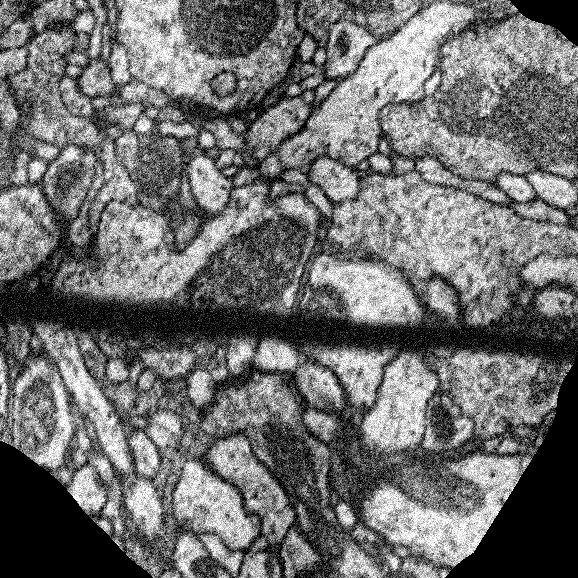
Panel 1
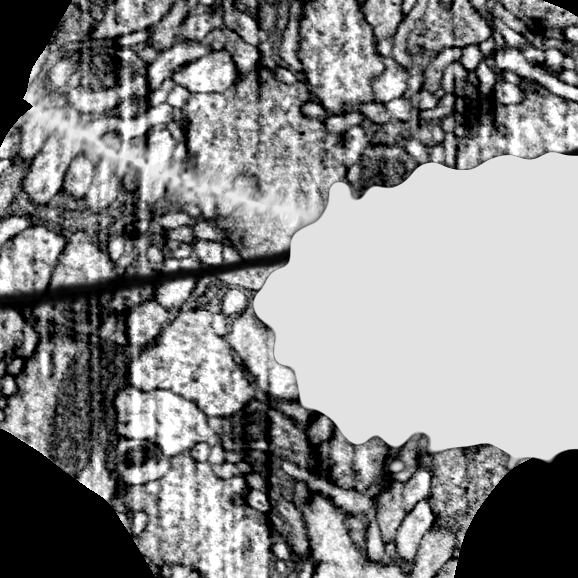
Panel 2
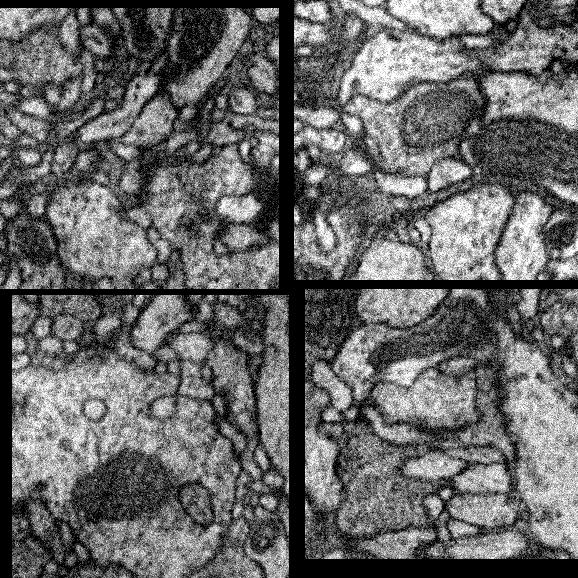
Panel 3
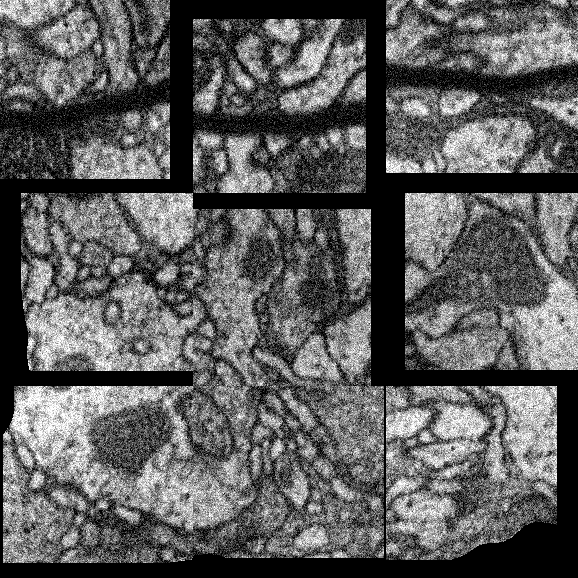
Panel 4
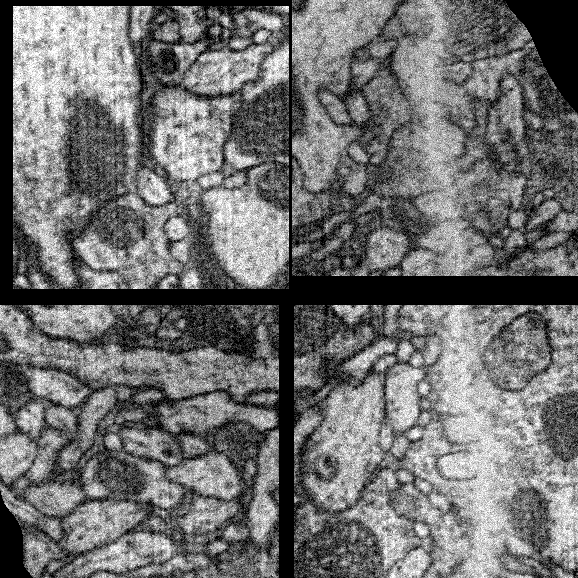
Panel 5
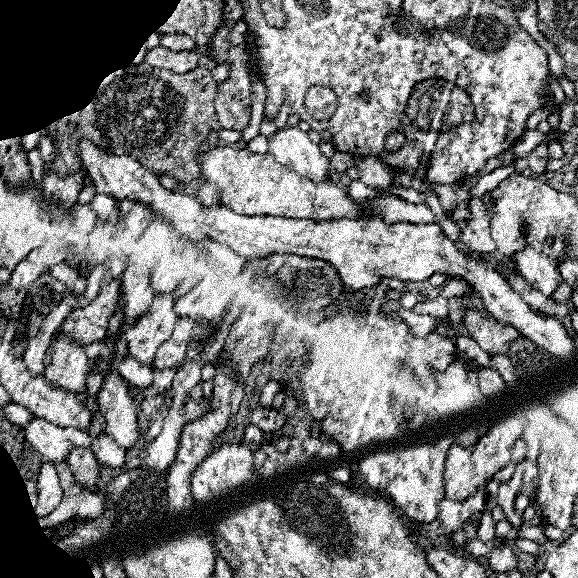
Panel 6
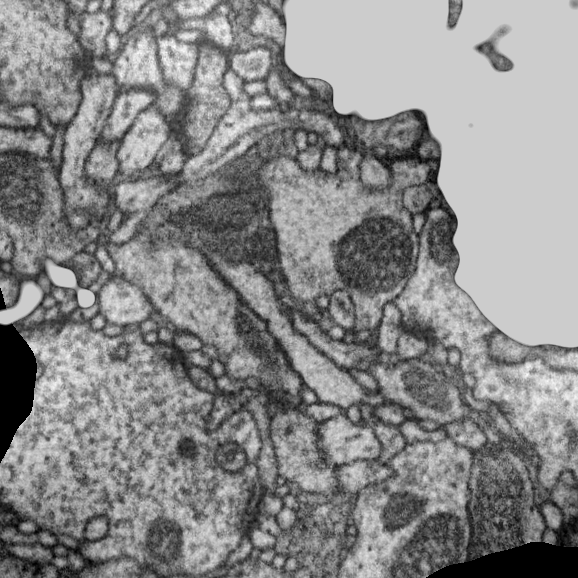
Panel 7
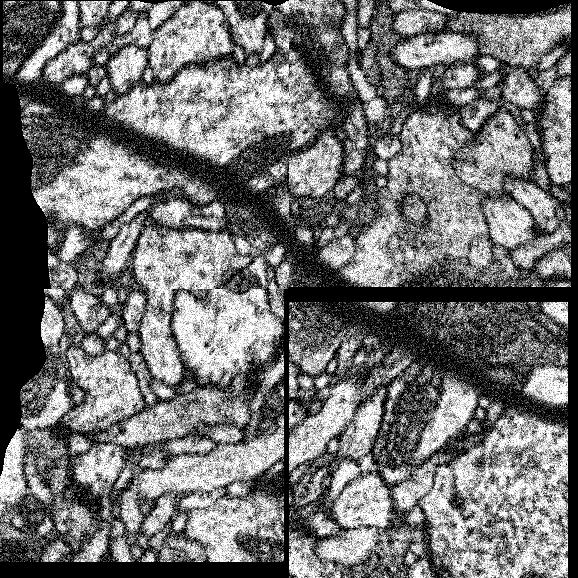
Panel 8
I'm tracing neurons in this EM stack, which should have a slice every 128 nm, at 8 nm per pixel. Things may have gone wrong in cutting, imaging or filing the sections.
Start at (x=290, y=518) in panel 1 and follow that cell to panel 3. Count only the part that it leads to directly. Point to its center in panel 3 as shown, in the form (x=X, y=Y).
(x=389, y=62)

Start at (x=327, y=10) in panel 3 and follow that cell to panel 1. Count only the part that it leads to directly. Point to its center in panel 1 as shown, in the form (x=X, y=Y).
(x=148, y=457)

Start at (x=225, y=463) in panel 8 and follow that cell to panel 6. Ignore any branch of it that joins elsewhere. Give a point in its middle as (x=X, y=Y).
(x=531, y=363)

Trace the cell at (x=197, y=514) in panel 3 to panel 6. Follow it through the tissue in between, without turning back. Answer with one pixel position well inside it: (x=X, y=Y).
(x=437, y=104)

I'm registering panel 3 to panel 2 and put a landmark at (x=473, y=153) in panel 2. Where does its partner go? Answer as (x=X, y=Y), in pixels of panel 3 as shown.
(x=125, y=380)

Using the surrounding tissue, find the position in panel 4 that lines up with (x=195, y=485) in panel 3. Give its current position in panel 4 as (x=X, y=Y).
(x=216, y=416)

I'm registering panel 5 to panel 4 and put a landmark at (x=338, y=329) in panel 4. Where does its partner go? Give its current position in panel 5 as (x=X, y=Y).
(x=344, y=198)

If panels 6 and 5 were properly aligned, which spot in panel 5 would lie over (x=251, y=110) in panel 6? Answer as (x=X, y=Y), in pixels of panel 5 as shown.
(x=408, y=482)

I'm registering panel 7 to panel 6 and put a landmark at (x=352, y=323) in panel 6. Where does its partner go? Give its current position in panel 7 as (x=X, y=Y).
(x=310, y=257)

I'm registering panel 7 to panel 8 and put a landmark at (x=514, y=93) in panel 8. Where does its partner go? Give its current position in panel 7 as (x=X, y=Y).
(x=112, y=31)

